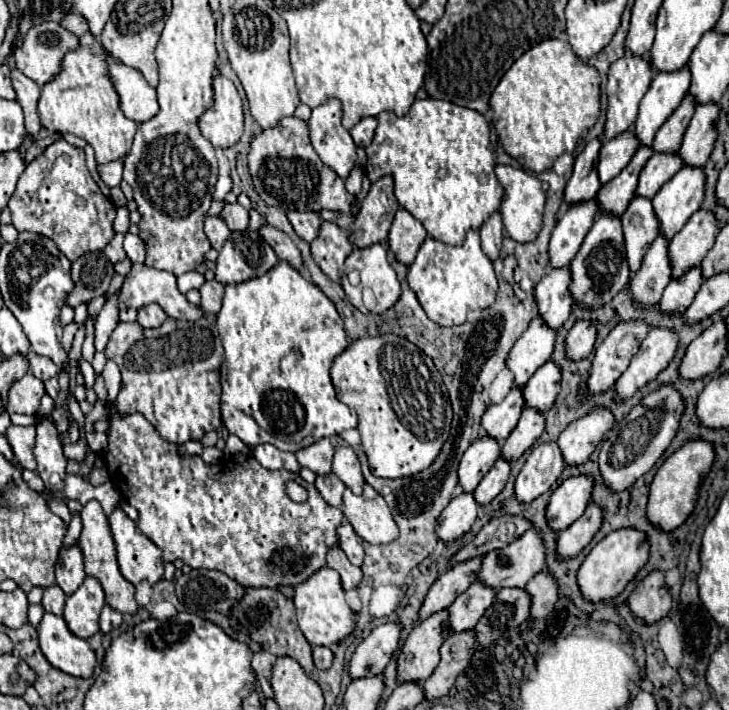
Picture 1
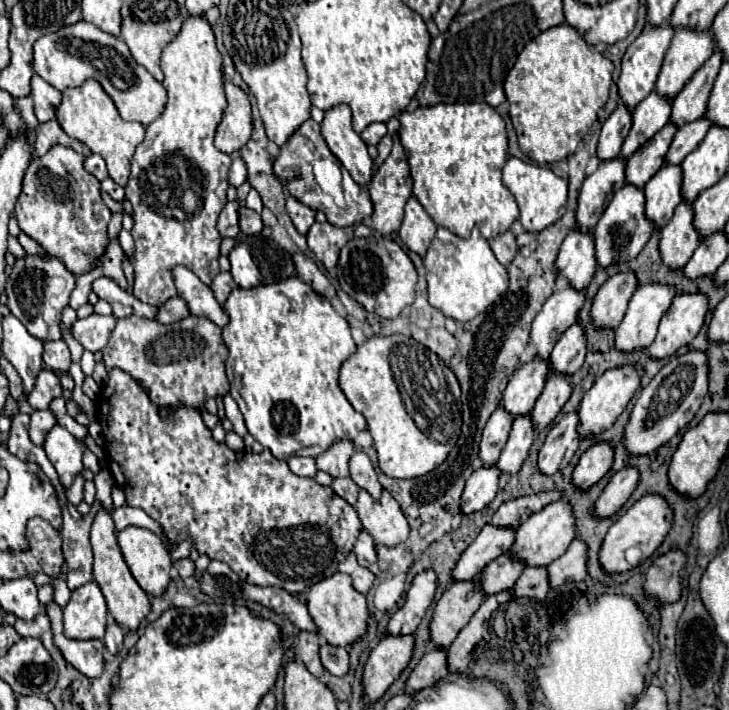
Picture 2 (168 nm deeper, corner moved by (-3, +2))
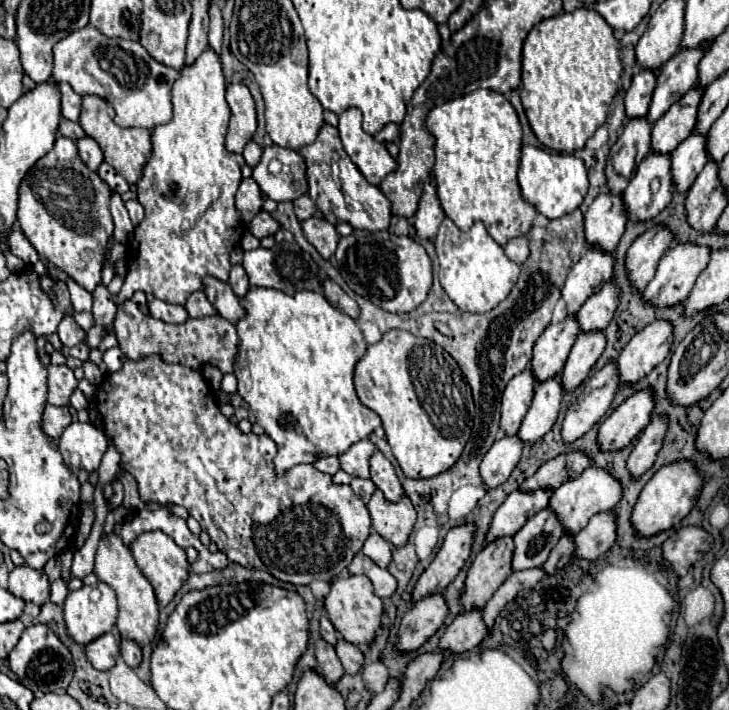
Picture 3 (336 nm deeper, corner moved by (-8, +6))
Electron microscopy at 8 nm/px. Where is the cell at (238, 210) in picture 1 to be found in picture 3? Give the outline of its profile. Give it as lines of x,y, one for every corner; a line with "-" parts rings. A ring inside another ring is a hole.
261,210
249,224
249,230
253,236
257,238
265,238
265,236
273,236
279,230
279,222
265,210

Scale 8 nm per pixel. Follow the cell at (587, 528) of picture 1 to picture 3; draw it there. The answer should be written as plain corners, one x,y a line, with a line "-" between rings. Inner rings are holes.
657,414
651,418
651,422
641,432
641,436
639,436
629,460
627,460
627,468
633,478
639,478
643,472
647,472
653,466
657,452
661,450
665,432
667,432
667,424
669,424
667,416

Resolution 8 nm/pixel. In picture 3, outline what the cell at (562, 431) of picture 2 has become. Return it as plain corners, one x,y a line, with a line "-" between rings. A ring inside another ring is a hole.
611,360
601,370
597,370
577,400
569,406
565,422
563,422
563,440
571,444
581,438
593,424
607,414
615,392
621,386
621,378
617,372
617,362

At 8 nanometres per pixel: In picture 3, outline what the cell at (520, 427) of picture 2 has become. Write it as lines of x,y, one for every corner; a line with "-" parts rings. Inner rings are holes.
553,376
545,382
539,382
535,388
533,404
519,428
519,438
527,444
533,444
541,436
545,436
557,420
565,398
565,388
561,384
561,376

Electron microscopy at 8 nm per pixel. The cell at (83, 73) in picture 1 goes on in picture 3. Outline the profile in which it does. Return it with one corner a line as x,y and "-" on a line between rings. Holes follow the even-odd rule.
83,96
79,124
85,130
85,134
91,136
101,146
105,162
111,164
119,174
123,174
129,184
137,184
145,164
149,162
151,150
153,150
151,132
147,128
121,128
121,126
117,126
113,120
113,108
105,100
101,100
99,96

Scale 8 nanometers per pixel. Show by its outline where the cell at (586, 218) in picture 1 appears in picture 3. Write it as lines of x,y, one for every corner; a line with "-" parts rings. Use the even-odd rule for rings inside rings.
641,116
641,120
627,120
623,134
613,144
605,176
607,186
611,192
623,192
633,178
633,172
637,170
639,160
643,160
651,148
649,148
649,132
653,130
653,124
649,124
647,116

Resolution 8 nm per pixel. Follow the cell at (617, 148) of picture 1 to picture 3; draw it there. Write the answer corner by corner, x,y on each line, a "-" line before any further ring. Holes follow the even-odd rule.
703,40
697,48
679,48
677,56
669,58
657,78
657,88
649,106
649,120
657,122
673,102
677,102
685,92
689,92
697,82
697,64
701,56
709,52
713,40

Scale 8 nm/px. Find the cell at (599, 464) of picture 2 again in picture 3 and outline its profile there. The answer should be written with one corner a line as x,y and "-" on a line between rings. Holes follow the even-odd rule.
643,388
633,392
599,428
599,444
603,450
621,450
649,424
655,408
655,390

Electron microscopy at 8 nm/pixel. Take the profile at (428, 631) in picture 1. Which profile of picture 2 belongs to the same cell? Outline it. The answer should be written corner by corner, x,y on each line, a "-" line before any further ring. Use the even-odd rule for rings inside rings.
454,582
438,600
432,622
430,622
430,642
434,648
448,648
458,632
470,622
474,612
484,602
474,582

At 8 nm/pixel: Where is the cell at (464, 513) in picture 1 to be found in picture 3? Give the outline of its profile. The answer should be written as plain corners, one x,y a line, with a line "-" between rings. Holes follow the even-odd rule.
503,436
499,438
483,456
481,462
481,478
485,480
485,484
489,488
495,488
499,484
503,484
509,474
513,472
513,468
517,466
519,458
523,452
523,442
519,440
519,436

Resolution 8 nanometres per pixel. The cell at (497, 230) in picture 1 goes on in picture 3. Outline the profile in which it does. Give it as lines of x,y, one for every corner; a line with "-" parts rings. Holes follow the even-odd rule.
525,236
509,240
509,244
505,246
505,254
507,254
515,264
521,266
521,264
529,258
529,240
527,240

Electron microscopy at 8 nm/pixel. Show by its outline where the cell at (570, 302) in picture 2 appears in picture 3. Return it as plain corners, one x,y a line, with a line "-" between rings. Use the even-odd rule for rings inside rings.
587,248
581,260
571,268
563,298
567,300
567,312
577,312
581,304
593,294
599,292
601,286
613,276
615,252
605,252
601,248

